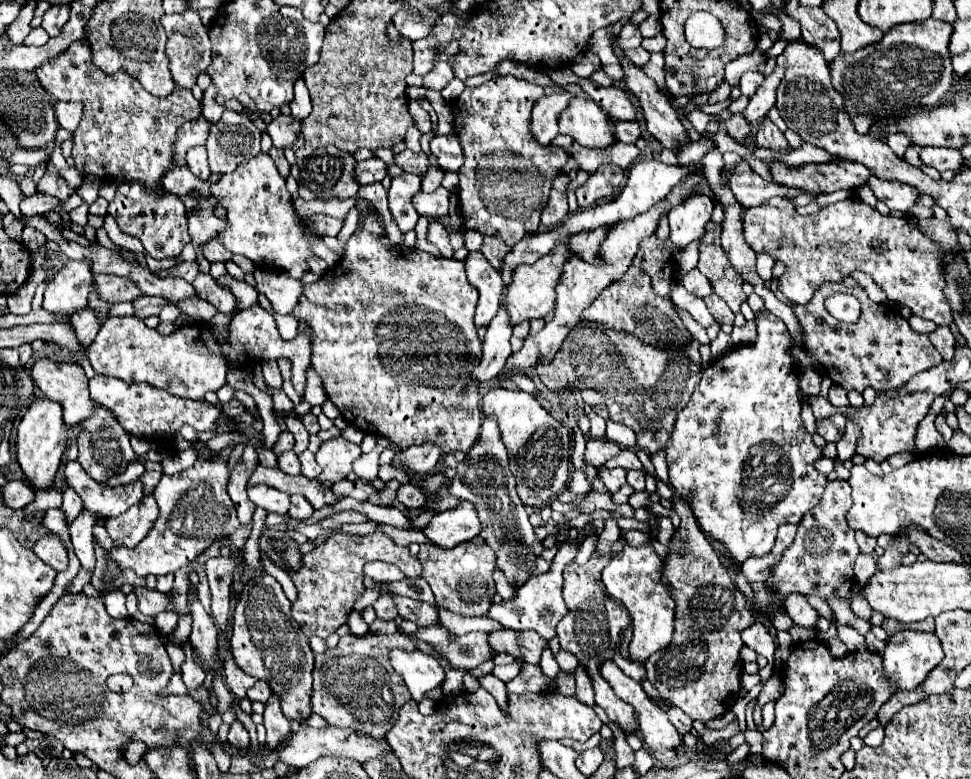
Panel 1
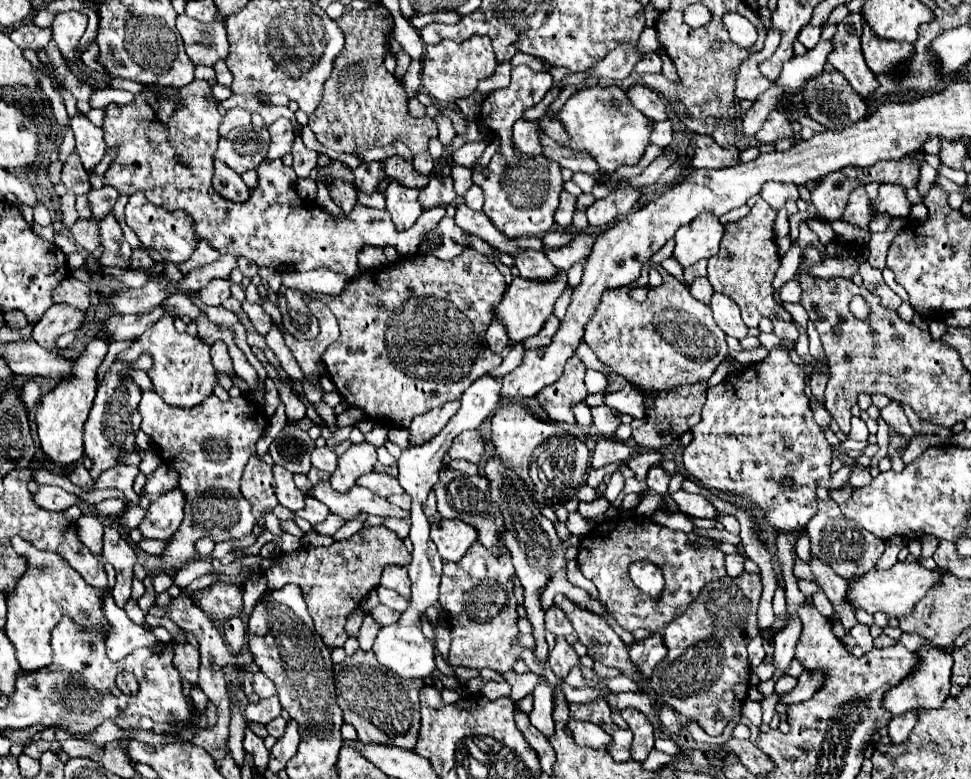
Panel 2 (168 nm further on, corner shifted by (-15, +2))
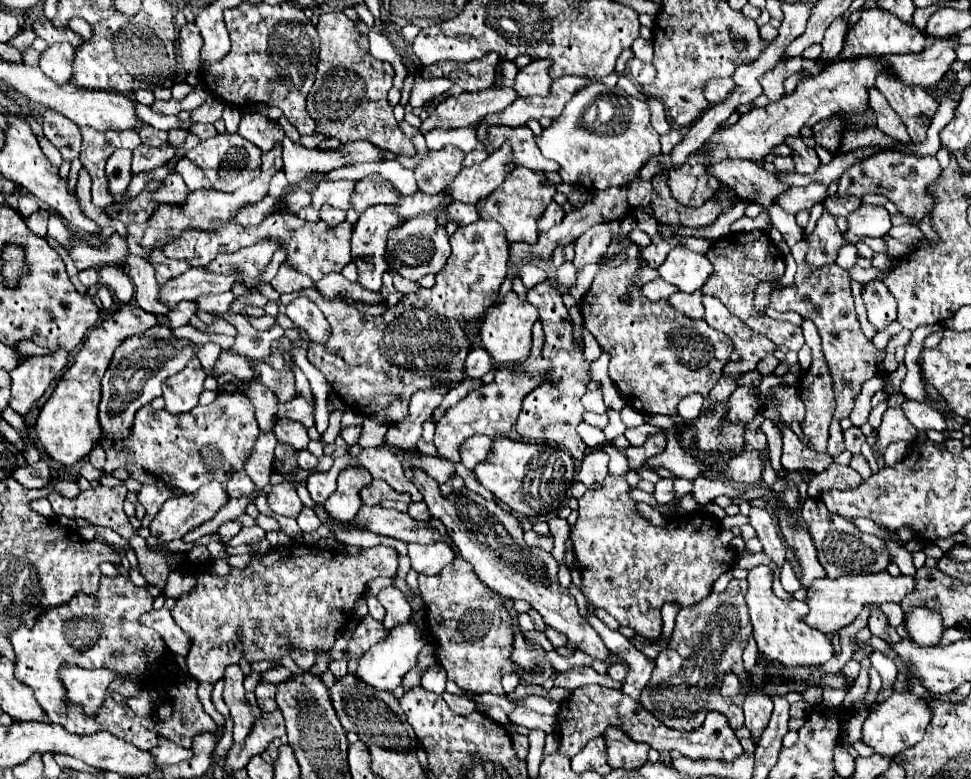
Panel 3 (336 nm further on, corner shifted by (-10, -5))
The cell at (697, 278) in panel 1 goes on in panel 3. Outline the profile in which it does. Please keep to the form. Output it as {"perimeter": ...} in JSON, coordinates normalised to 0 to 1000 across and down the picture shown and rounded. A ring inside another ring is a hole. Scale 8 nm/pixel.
{"perimeter":[[[697,374],[689,381],[691,392],[697,397],[697,399],[703,399],[708,407],[724,407],[724,376],[722,374],[716,374],[716,376],[703,376],[703,374]]]}

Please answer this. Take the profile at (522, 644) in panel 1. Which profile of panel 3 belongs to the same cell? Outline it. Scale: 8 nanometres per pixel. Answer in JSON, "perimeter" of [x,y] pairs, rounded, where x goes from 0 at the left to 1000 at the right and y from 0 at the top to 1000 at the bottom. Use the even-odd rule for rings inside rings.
{"perimeter":[[[588,856],[588,859],[572,866],[572,879],[574,882],[594,884],[594,882],[607,879],[607,877],[615,877],[615,879],[621,879],[621,882],[640,882],[640,877],[631,874],[625,866],[619,866],[619,864],[611,861],[609,856]]]}

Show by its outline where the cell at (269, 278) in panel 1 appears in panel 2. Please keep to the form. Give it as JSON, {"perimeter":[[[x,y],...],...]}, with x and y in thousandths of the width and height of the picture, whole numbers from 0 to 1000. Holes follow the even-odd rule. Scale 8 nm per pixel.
{"perimeter":[[[327,344],[321,349],[292,349],[290,365],[295,370],[307,370],[315,375],[330,375],[330,377],[346,380],[358,367],[358,357],[338,344]]]}

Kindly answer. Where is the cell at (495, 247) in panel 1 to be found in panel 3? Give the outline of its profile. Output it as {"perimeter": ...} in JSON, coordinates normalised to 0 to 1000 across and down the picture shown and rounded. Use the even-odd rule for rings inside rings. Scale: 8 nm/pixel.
{"perimeter":[[[561,358],[555,366],[547,368],[543,374],[543,386],[555,397],[555,412],[561,425],[561,443],[557,458],[543,461],[535,471],[543,476],[570,474],[570,479],[567,487],[559,492],[559,497],[553,497],[551,502],[547,502],[547,507],[543,507],[543,512],[539,512],[539,525],[532,538],[532,553],[541,566],[563,569],[567,574],[586,579],[592,592],[598,592],[602,587],[605,574],[594,558],[592,548],[600,540],[602,522],[598,520],[598,510],[602,507],[607,492],[607,466],[600,461],[600,445],[590,438],[588,409],[584,394],[580,392],[578,374],[572,368],[570,358]]]}

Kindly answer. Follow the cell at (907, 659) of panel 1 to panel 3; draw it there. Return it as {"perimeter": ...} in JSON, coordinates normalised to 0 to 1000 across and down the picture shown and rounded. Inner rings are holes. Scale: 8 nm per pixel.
{"perimeter":[[[930,887],[930,890],[920,890],[913,900],[903,902],[889,931],[889,951],[893,956],[897,956],[901,961],[901,967],[907,969],[924,969],[940,956],[944,956],[951,944],[955,931],[959,928],[959,908],[953,897],[949,897],[946,892],[938,890],[938,887]]]}

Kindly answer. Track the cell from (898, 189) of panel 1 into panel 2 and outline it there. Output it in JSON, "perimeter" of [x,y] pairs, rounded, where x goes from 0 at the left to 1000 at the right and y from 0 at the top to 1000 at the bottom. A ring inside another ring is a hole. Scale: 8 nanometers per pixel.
{"perimeter":[[[908,236],[902,257],[898,262],[898,280],[906,280],[908,275],[917,280],[933,280],[937,275],[937,259],[931,252],[931,241],[923,236]]]}

